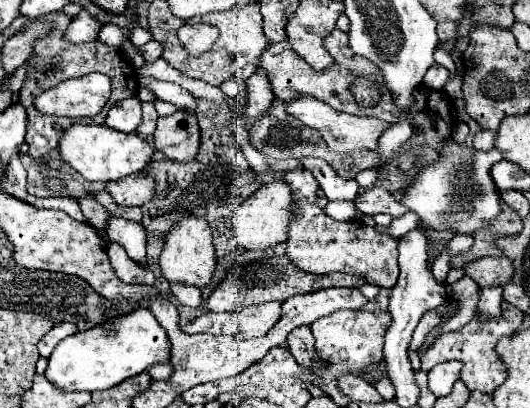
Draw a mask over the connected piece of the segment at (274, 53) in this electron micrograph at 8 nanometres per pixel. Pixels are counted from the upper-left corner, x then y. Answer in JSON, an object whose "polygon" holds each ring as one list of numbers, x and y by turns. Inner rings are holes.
{"polygon":[[334,28,332,35,324,38,324,45,334,58,335,63,328,71,314,71,296,51,292,51,292,47,290,47,288,41,272,43,272,45,268,47,268,51,264,51,264,55,260,57,260,67,268,71,268,77,270,77,274,95,280,97,280,99,284,99,284,101,298,99,298,97,302,97,302,95,310,95,310,97,314,97,314,99,318,99,318,101,328,103,328,105,334,107,336,111,342,111,342,113,348,113,348,115,366,115,366,117,384,119,384,121,388,121,388,123,396,123,396,121,400,119,400,111,398,111,398,107,394,105,394,97,390,95,390,91,384,91,384,87,380,87,380,91,382,91,382,101,380,101,374,109,362,109,362,107,358,107,356,101,352,99,352,93,350,93,350,83,352,83,352,79,358,77,358,75,368,77,368,79,372,79,374,83,382,81,380,69,378,69,374,63,370,63,368,59,352,53,349,46,348,35,338,28]]}

